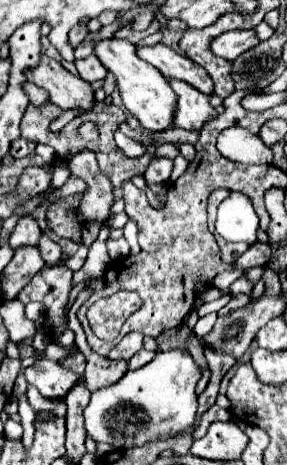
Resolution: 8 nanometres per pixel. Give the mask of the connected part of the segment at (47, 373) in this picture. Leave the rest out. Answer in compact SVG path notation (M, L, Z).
M36 360L30 368L24 370L26 382L36 386L44 398L66 396L74 384L82 382L82 376L60 366L52 360Z

